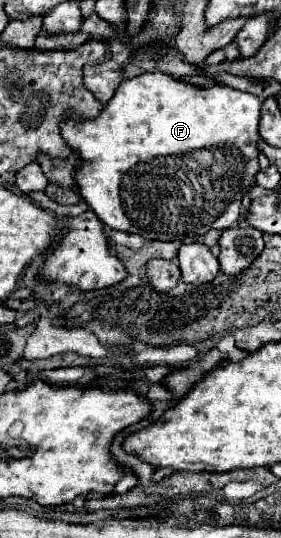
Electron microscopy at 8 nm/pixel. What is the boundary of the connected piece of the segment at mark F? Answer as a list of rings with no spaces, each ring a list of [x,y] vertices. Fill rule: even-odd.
[[[162,71],[142,73],[138,77],[122,81],[120,87],[116,89],[114,97],[106,103],[106,107],[98,115],[98,119],[82,121],[82,125],[78,121],[62,123],[62,137],[64,137],[64,141],[72,143],[72,149],[80,157],[76,183],[80,187],[82,199],[94,209],[94,213],[98,215],[98,219],[104,225],[108,225],[108,227],[112,227],[116,231],[138,233],[144,239],[186,241],[186,235],[206,235],[206,231],[210,231],[210,229],[224,231],[224,229],[232,227],[238,221],[238,217],[240,217],[242,197],[256,185],[254,177],[260,171],[260,165],[258,165],[260,107],[262,107],[262,101],[256,95],[252,95],[252,93],[244,93],[244,91],[238,91],[234,87],[226,87],[226,85],[220,85],[220,83],[214,83],[214,85],[208,85],[208,87],[196,87],[192,83],[176,79],[176,77],[172,77],[168,73],[162,73]]]

